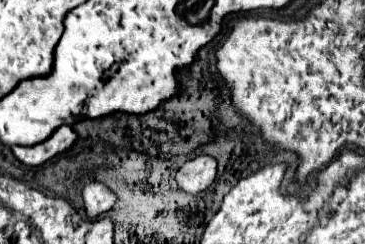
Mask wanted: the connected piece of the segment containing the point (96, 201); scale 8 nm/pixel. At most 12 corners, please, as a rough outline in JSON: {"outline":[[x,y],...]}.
{"outline":[[103,183],[85,185],[85,213],[97,219],[111,211],[115,193]]}

